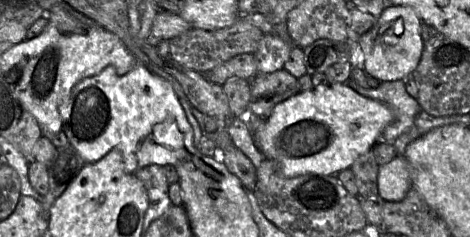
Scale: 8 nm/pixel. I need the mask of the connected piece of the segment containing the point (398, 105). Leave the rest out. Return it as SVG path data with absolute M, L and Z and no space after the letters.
M351 79L346 84L360 95L377 100L392 110L394 119L383 130L380 141L393 144L401 134L413 126L422 110L418 100L408 94L402 80L381 82L378 87L368 89L358 86Z

